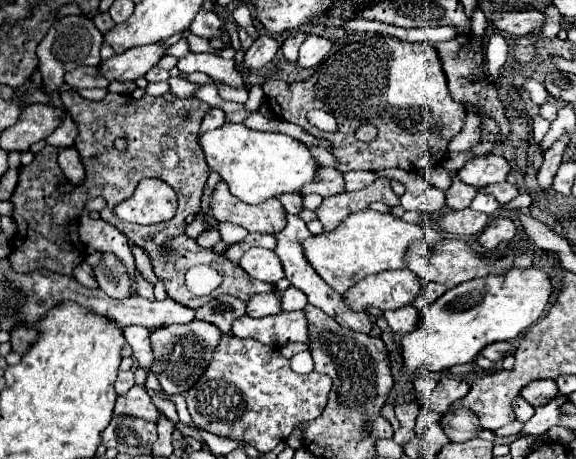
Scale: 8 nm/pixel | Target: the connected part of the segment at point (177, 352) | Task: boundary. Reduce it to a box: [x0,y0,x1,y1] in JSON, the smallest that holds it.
[150,320,224,394]

